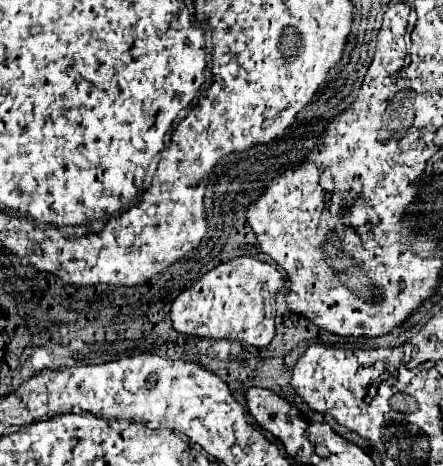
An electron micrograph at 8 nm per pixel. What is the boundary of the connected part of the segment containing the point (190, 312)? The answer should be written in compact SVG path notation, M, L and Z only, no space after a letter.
M249 256L233 258L201 276L175 298L171 306L173 328L181 334L211 340L239 340L265 348L275 336L275 296L281 286L283 276L277 268Z

